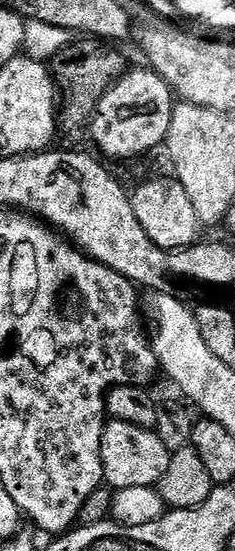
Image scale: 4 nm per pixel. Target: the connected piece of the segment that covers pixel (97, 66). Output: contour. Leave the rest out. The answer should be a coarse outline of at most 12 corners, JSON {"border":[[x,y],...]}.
{"border":[[78,39],[48,63],[58,131],[87,140],[100,99],[128,72],[121,48]]}

